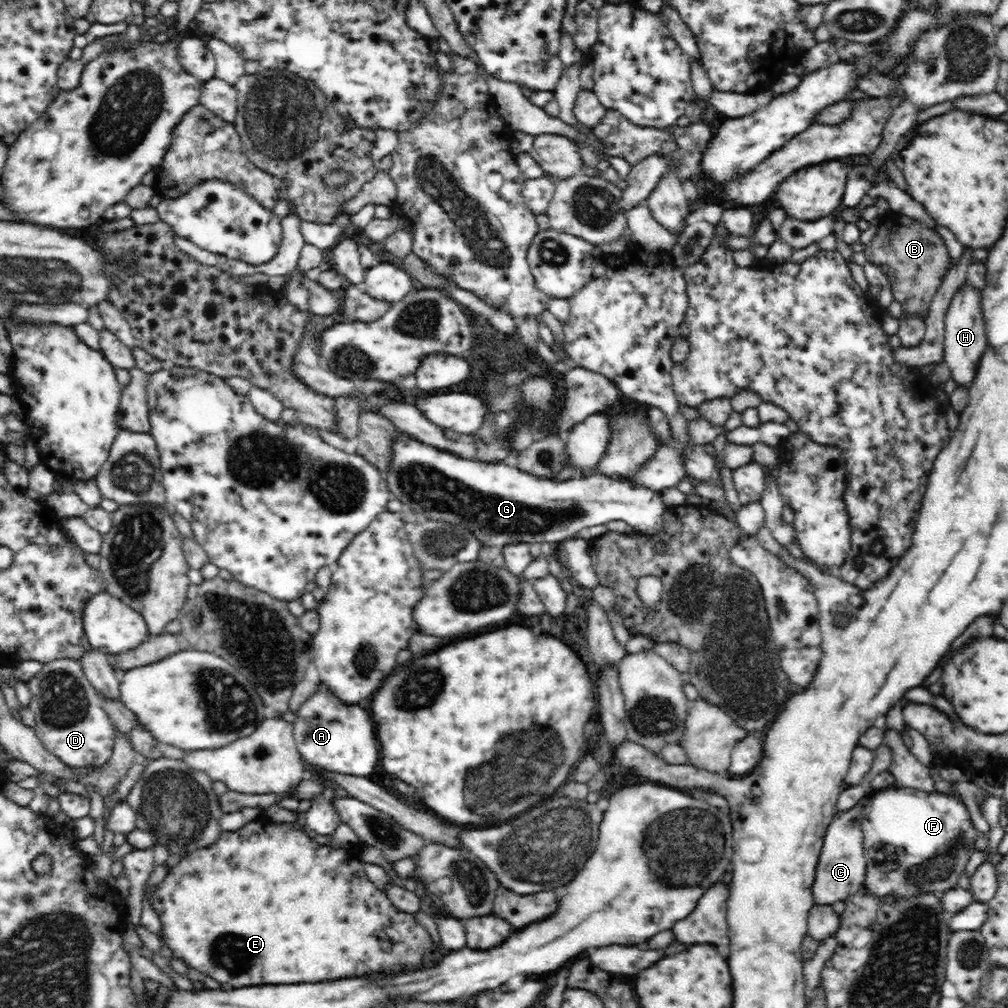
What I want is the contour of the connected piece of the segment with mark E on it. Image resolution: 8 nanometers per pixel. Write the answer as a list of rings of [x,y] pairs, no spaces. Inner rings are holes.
[[[250,822],[244,828],[222,833],[212,845],[187,854],[175,867],[167,872],[166,878],[154,886],[152,890],[152,908],[162,923],[162,941],[172,951],[173,956],[182,960],[188,967],[214,978],[220,984],[238,986],[258,986],[258,984],[286,984],[286,982],[322,982],[322,978],[338,978],[342,975],[366,975],[374,971],[410,968],[416,970],[424,961],[426,950],[431,947],[430,934],[416,924],[412,914],[400,912],[394,904],[380,892],[364,874],[364,866],[360,860],[352,860],[348,852],[340,852],[342,847],[330,844],[320,846],[312,838],[308,838],[302,830],[294,828],[294,824],[258,824]],[[334,870],[340,870],[334,878]]]

